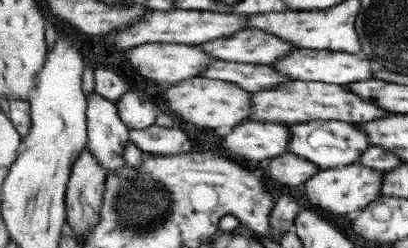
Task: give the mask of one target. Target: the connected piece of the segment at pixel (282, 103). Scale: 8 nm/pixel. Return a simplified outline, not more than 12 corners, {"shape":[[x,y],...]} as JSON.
{"shape":[[286,82],[256,92],[252,120],[378,120],[342,85]]}

